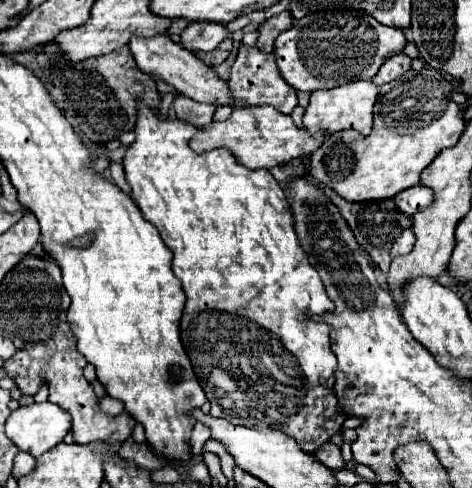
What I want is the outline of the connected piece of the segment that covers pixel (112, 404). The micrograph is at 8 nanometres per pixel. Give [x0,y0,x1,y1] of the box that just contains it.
[100,395,124,415]

